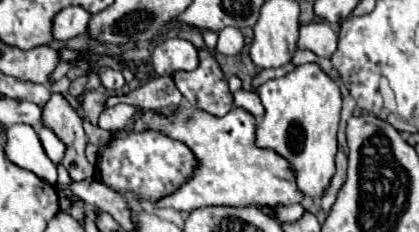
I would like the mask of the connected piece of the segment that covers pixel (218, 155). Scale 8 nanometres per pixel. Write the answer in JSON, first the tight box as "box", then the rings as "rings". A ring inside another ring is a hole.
{"box":[131,104,303,210],"rings":[[[183,104],[165,116],[153,112],[139,114],[131,130],[161,130],[169,138],[185,142],[201,162],[193,178],[181,186],[175,194],[155,202],[159,208],[195,210],[201,206],[289,206],[301,204],[303,194],[295,184],[293,168],[287,160],[281,160],[271,148],[257,148],[255,144],[255,116],[243,108],[233,108],[227,116],[217,118],[191,104]]]}

